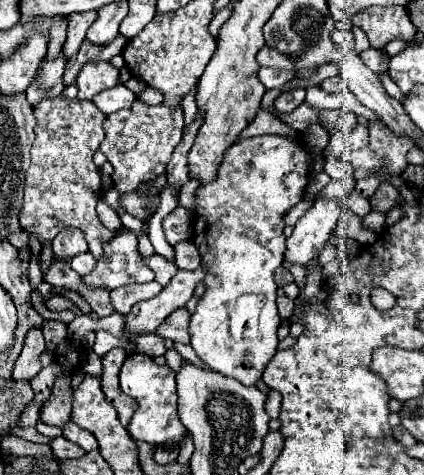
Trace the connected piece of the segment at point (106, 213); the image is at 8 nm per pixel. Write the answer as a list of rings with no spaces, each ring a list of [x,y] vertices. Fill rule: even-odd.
[[[101,198],[101,200],[97,202],[97,214],[99,214],[99,220],[101,220],[107,228],[117,230],[117,228],[121,226],[121,220],[119,220],[117,212],[105,202],[105,198]]]

